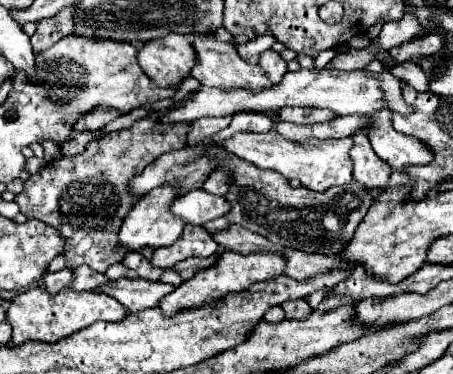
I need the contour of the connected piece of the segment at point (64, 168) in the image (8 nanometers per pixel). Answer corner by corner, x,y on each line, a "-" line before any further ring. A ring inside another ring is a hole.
158,113
136,121
130,129
106,135
74,157
60,157
24,181
16,203
26,219
38,219
58,229
66,239
66,267
90,265
104,273
112,263
120,263
128,251
118,251
118,227
138,199
130,199
130,179
140,175
158,155
186,147
190,123
174,123
170,129
158,129

